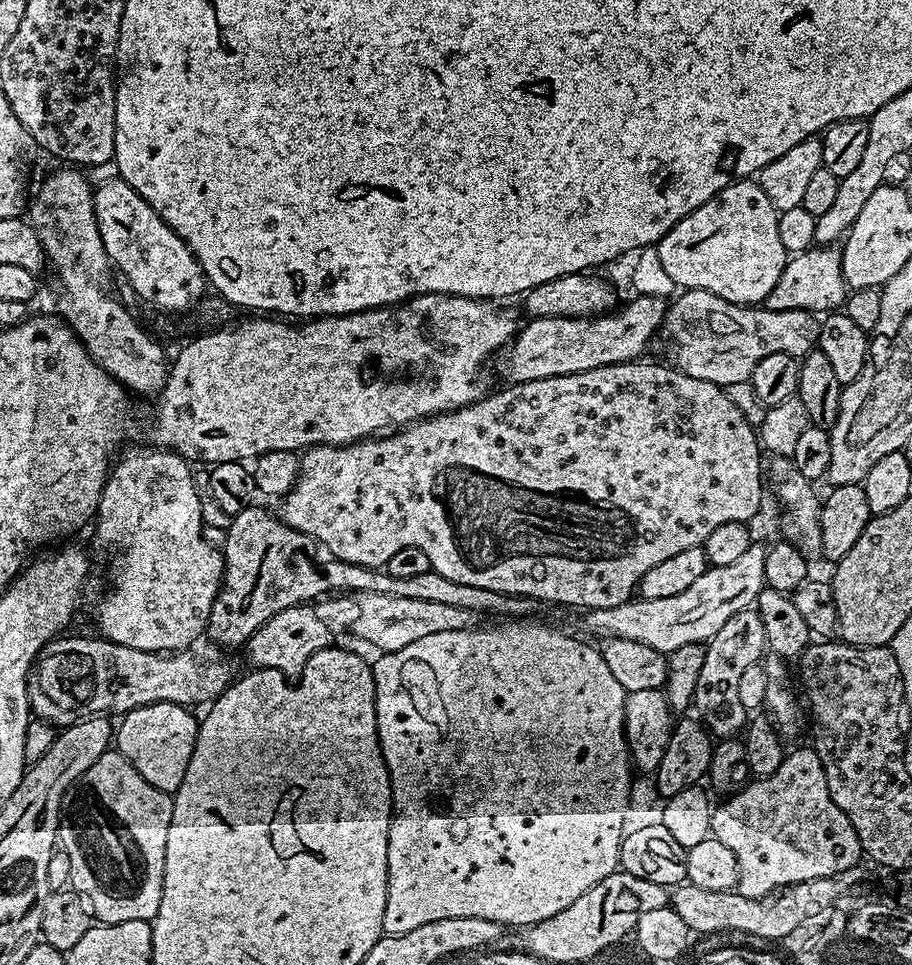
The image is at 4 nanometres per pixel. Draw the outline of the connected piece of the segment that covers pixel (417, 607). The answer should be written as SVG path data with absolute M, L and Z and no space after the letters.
M357 592L340 594L333 600L336 601L332 604L331 619L349 628L358 639L380 648L376 650L381 653L402 650L402 646L410 646L410 642L418 642L418 638L427 638L430 634L443 634L445 630L466 630L478 624L475 612L419 598L394 598L390 594Z

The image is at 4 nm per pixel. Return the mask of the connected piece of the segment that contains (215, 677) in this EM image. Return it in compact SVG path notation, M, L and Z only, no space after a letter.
M69 634L61 635L55 640L51 640L39 656L36 657L35 664L32 665L32 672L28 675L28 707L33 717L43 720L45 723L53 726L67 726L77 724L80 720L85 720L87 716L98 716L101 714L123 714L134 710L138 706L146 706L154 702L170 702L172 704L182 704L185 706L193 706L192 704L204 704L203 706L211 705L213 700L228 689L229 684L234 679L232 668L224 660L203 660L200 656L195 656L192 650L181 650L178 652L147 652L146 650L134 650L130 646L122 646L115 644L103 638L95 638L96 640L87 640L84 636L68 636Z

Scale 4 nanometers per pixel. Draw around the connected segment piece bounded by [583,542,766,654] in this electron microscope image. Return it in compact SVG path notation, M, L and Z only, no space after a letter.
M753 542L750 550L742 554L730 566L709 566L702 578L696 579L683 594L671 598L633 598L622 606L593 608L585 611L584 628L596 638L628 638L630 642L642 642L662 653L678 650L678 646L704 644L712 640L734 614L744 608L753 607L758 594L764 587L765 545Z

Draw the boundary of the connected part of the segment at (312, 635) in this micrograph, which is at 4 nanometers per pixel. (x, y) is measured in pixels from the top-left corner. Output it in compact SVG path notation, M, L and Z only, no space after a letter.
M311 603L295 604L292 608L282 610L282 614L274 614L274 618L262 622L262 626L250 634L247 644L242 648L252 663L251 667L278 670L289 678L299 678L311 656L318 654L318 650L333 647L329 621L324 621L312 608L315 607Z

